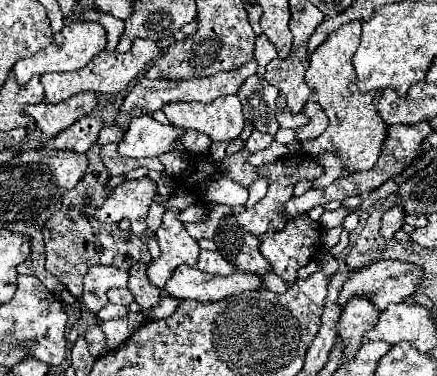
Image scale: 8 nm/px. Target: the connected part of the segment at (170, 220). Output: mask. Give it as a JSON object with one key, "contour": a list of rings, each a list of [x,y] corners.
{"contour":[[[167,210],[163,214],[163,224],[157,230],[161,258],[153,260],[147,270],[151,284],[155,284],[157,288],[165,288],[165,282],[171,278],[177,266],[195,266],[201,252],[197,240],[187,234],[183,222],[179,220],[179,212],[181,210]]]}

